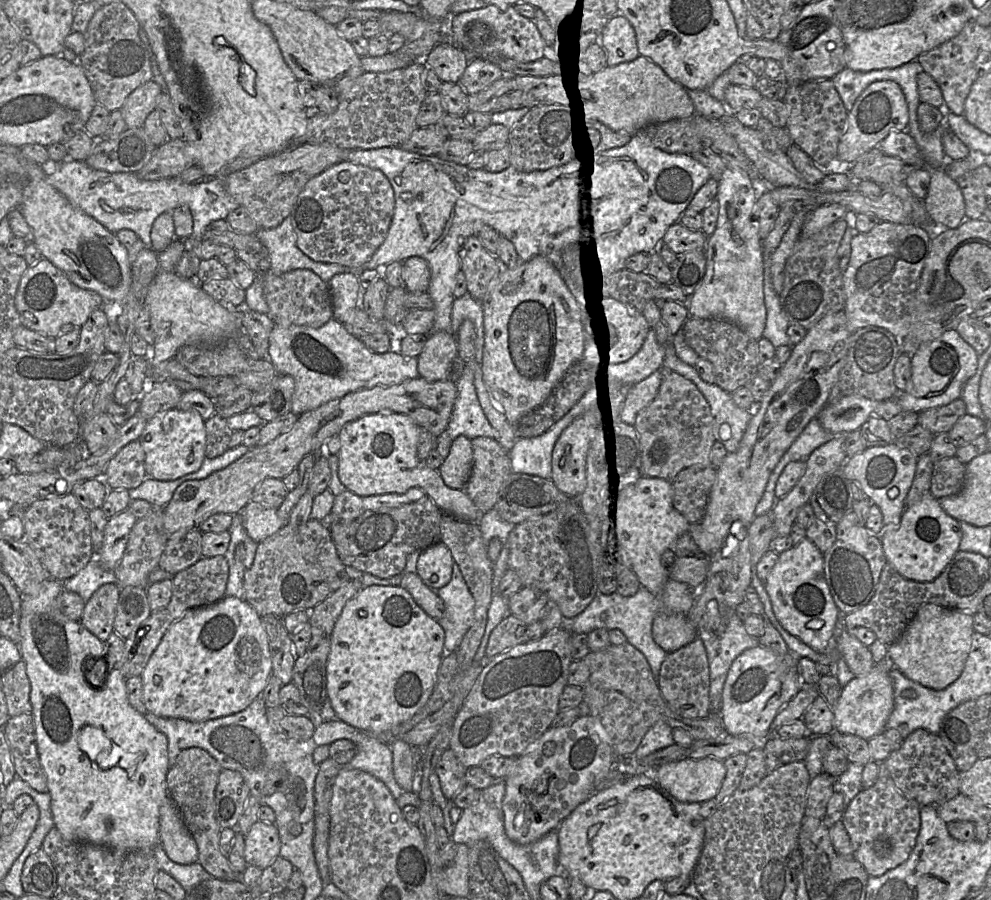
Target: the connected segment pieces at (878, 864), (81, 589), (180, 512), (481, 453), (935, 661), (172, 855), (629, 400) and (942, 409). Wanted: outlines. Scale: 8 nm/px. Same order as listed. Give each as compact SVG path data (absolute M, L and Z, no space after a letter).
M884 762L879 763L878 777L873 786L862 789L845 808L842 822L847 830L853 847L853 858L860 862L870 876L878 877L905 862L913 848L920 830L921 806L906 798L895 783Z
M93 558L76 575L61 582L64 590L79 594L87 603L98 588L107 583L116 584L117 578L114 571L105 569Z
M421 377L403 381L397 385L383 387L376 386L372 389L358 390L348 393L340 398L330 400L315 410L301 415L290 431L280 435L274 441L264 446L254 446L240 459L226 468L216 471L208 477L200 480L183 482L174 492L172 499L163 508L164 529L171 537L180 530L198 528L210 516L216 513L238 514L251 501L255 487L267 478L283 479L293 470L297 469L301 460L311 453L323 452L325 443L333 436L338 436L341 428L348 422L356 420L367 414L380 412L394 412L406 414L415 424L430 432L434 437L439 436L445 430L452 412L453 402L456 396L456 387L452 380L446 379L436 382L428 382Z
M489 437L469 439L471 469L464 491L483 513L496 503L501 485L510 471L507 451Z
M938 604L919 606L901 636L888 646L887 656L905 677L933 690L942 690L961 674L971 647L973 615Z
M170 797L161 805L159 824L160 844L170 860L181 865L198 862L197 844Z
M657 370L630 388L624 405L624 422L635 424L638 414L657 396L663 378L662 372Z
M957 398L942 406L929 408L918 413L917 424L933 435L948 433L954 423L966 413L962 399Z

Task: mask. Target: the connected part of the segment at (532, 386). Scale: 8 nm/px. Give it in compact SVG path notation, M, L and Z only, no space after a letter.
M535 256L513 268L500 271L490 282L488 290L481 300L481 305L483 309L484 344L480 367L483 384L487 390L492 406L505 416L508 423L511 425L516 424L525 414L540 405L548 397L567 369L581 358L584 340L578 323L578 310L580 306L573 298L556 269L543 256Z

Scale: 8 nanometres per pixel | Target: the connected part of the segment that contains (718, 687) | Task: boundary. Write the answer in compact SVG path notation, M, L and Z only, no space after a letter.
M735 611L729 614L723 633L699 628L698 638L705 646L709 663L711 709L713 713L720 714L722 692L731 664L745 650L758 646L759 642L747 633Z

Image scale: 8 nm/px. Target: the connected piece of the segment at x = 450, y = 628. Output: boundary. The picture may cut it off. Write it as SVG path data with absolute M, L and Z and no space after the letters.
M454 560L450 581L435 592L445 605L443 616L437 620L444 630L444 650L455 652L473 624L474 599Z

